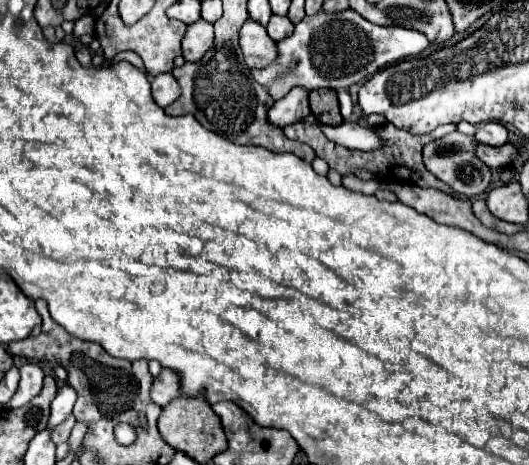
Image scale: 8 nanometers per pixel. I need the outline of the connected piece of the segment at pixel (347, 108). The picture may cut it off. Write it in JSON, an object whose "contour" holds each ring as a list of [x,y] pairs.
{"contour":[[[338,91],[338,101],[340,101],[340,111],[344,119],[350,119],[352,115],[352,99],[348,91]]]}

